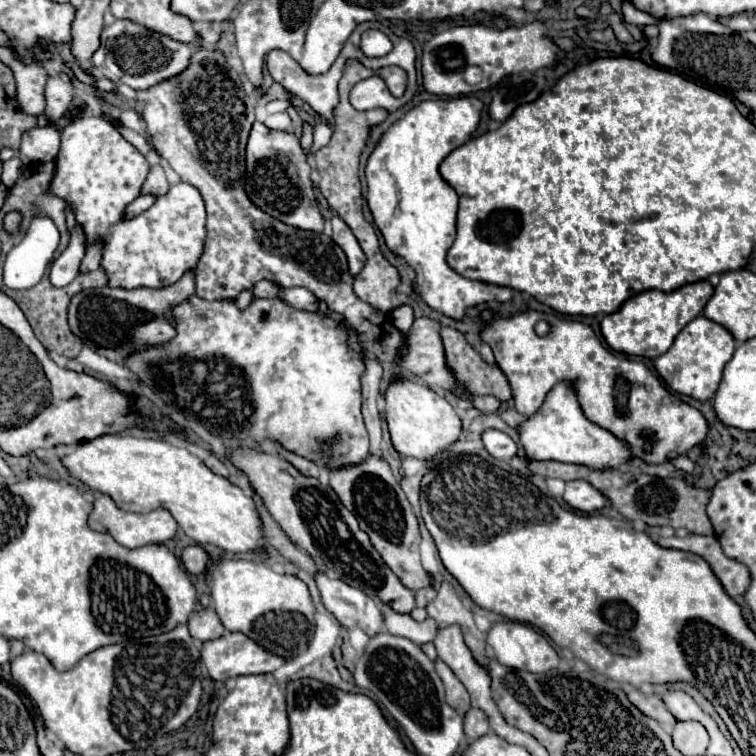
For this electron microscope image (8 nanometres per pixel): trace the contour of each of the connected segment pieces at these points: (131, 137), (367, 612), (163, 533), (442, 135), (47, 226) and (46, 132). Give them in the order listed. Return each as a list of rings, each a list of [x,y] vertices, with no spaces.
[[[119,124],[119,126],[117,126],[117,130],[119,130],[119,132],[123,134],[123,138],[125,138],[125,140],[129,140],[129,142],[131,142],[131,144],[133,144],[133,146],[143,154],[143,156],[147,156],[149,152],[153,152],[153,148],[149,146],[149,142],[147,142],[141,134],[137,134],[135,130],[129,130],[129,128],[127,128],[127,126],[123,126],[123,124]]]
[[[323,570],[315,574],[315,582],[317,582],[325,608],[343,626],[347,628],[357,626],[369,636],[381,632],[383,616],[381,616],[379,606],[373,602],[373,598],[369,598],[361,590],[355,590],[353,586],[347,586],[347,582],[343,580],[329,578]]]
[[[99,494],[93,502],[93,512],[89,514],[89,528],[95,532],[111,534],[125,548],[137,548],[137,546],[145,546],[145,544],[161,544],[161,542],[173,538],[173,534],[177,530],[177,522],[171,516],[171,512],[165,508],[157,508],[147,514],[133,514],[133,512],[119,510],[109,496]]]
[[[475,96],[427,100],[413,106],[381,138],[365,168],[369,186],[367,204],[387,248],[415,270],[415,292],[427,302],[427,306],[457,322],[465,320],[469,308],[487,304],[489,300],[511,300],[509,288],[467,280],[453,272],[445,262],[445,254],[453,244],[455,234],[457,194],[441,178],[439,164],[477,128],[481,108],[483,102]]]
[[[35,218],[21,244],[13,246],[5,258],[3,280],[7,288],[27,290],[35,286],[59,244],[59,230],[49,218]]]
[[[35,126],[21,136],[21,146],[19,146],[19,158],[23,164],[31,162],[51,162],[55,160],[59,152],[59,140],[61,132],[53,126]]]

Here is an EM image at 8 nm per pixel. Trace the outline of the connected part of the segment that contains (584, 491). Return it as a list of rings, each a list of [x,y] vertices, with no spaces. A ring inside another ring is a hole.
[[[585,480],[567,482],[563,500],[573,510],[579,510],[579,512],[595,512],[595,510],[603,510],[607,506],[607,500],[603,498],[603,494],[599,494],[599,490],[595,490]]]

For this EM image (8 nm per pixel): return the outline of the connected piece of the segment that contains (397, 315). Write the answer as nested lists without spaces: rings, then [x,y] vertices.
[[[399,306],[399,308],[395,308],[395,310],[391,312],[391,320],[393,320],[395,328],[397,328],[403,336],[407,336],[407,332],[409,332],[409,328],[411,328],[411,322],[413,322],[413,310],[411,310],[409,306]]]

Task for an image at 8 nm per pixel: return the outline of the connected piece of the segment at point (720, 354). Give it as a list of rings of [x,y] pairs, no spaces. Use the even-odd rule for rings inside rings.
[[[697,316],[679,332],[673,346],[655,360],[655,370],[667,382],[669,388],[703,402],[711,400],[713,394],[717,392],[723,366],[729,362],[733,352],[735,352],[735,338],[731,336],[731,332],[705,316]]]

